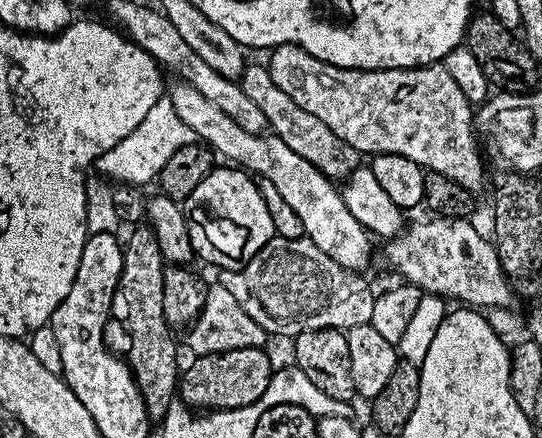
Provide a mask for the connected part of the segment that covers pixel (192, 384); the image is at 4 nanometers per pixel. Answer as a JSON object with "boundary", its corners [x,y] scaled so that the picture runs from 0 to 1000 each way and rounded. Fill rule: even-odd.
{"boundary":[[[489,795],[419,799],[404,808],[356,813],[349,842],[330,858],[332,920],[356,936],[406,936],[463,927],[493,890],[507,847]]]}

